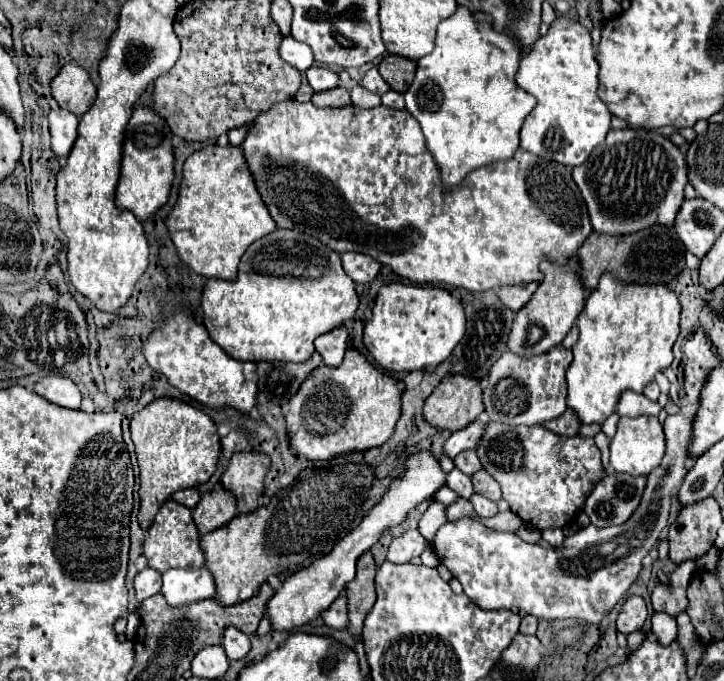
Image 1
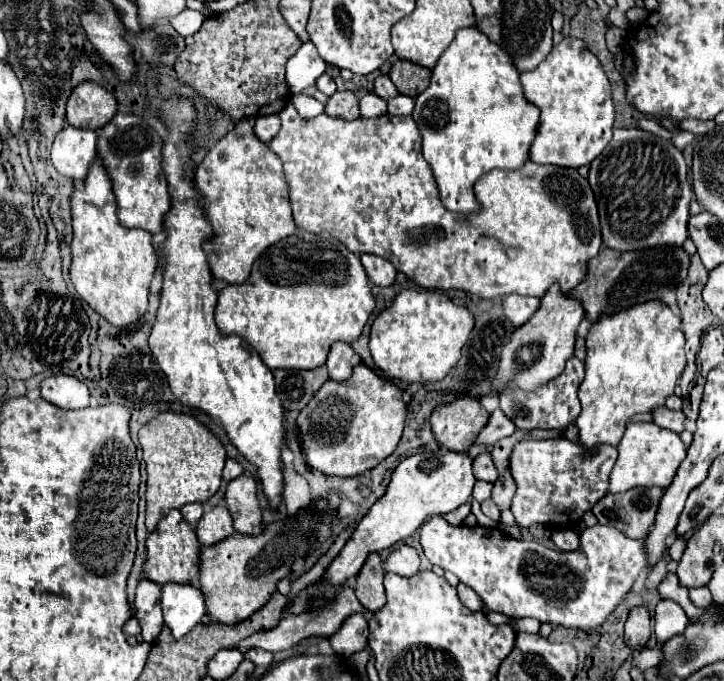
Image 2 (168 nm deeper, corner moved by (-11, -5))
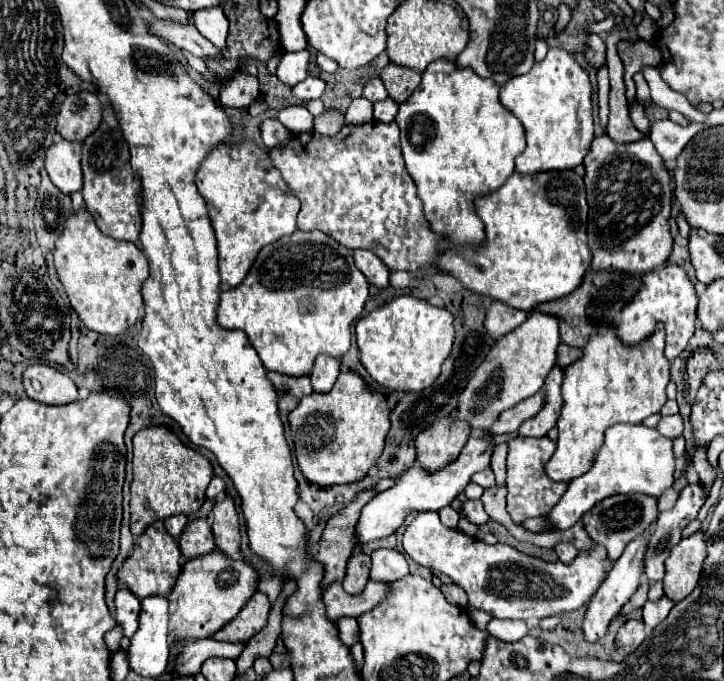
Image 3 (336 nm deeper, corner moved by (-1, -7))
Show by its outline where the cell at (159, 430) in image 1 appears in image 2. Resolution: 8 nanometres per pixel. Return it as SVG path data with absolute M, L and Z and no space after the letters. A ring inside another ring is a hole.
M159 413L155 419L145 423L139 429L139 443L143 449L143 461L147 463L147 531L151 533L157 527L157 521L163 519L171 509L179 509L185 503L205 503L221 485L221 471L225 467L225 447L223 443L193 415L187 413Z

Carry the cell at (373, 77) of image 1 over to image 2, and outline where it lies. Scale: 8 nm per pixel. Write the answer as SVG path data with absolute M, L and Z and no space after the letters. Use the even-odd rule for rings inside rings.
M379 75L377 79L375 79L375 89L373 89L381 99L385 99L385 101L389 101L389 99L393 99L393 97L397 97L399 95L399 91L397 91L397 87L393 85L393 81L389 79L389 75Z

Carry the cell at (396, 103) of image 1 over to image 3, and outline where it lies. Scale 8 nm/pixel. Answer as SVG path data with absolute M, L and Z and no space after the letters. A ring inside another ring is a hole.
M385 99L385 101L377 101L373 103L373 119L377 121L393 121L397 115L399 105L393 99Z

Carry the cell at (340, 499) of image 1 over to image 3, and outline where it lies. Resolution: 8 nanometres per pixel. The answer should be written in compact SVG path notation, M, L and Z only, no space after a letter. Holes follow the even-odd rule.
M219 551L191 559L183 565L169 601L169 645L193 639L205 639L229 623L251 599L257 585L257 573L243 559L229 559Z

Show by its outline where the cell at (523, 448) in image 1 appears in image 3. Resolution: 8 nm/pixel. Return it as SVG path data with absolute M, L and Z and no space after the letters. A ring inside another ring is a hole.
M515 437L509 441L509 455L507 455L507 513L515 523L521 523L523 519L529 517L541 517L547 515L563 497L567 491L565 483L555 483L551 481L545 471L543 463L551 459L555 451L555 443L549 437Z

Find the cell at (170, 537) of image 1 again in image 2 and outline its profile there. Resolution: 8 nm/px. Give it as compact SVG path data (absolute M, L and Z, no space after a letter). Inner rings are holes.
M179 509L169 511L167 517L159 521L155 531L147 537L147 563L145 563L145 577L165 585L165 583L199 583L199 551L201 543L195 535L195 529L183 519Z

